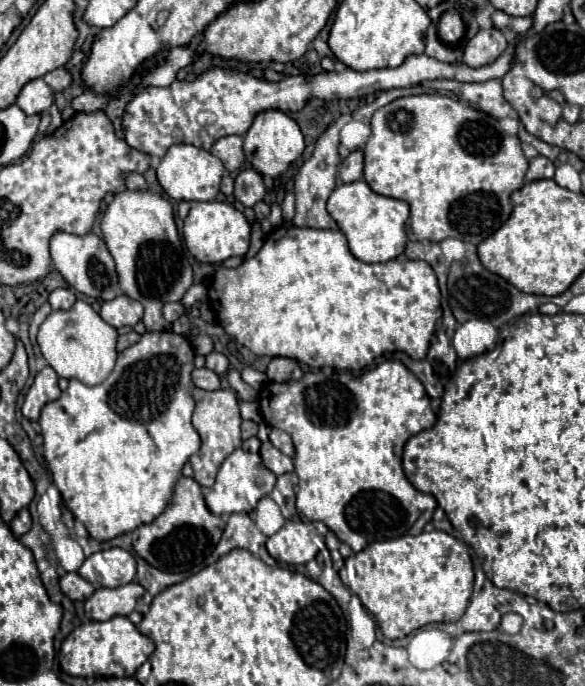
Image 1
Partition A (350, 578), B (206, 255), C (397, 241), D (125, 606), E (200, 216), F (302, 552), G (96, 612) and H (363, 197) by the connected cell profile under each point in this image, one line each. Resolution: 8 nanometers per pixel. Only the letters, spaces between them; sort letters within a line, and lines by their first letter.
A
B E
C H
D G
F

